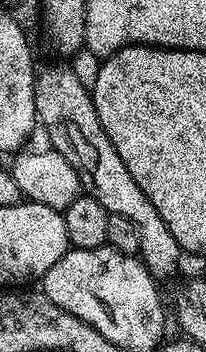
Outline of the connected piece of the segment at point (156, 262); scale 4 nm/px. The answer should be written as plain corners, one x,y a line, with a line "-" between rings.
69,64
61,65
65,66
49,66
45,71
42,69
38,73
35,84
35,112
40,129
42,131
45,129
45,134
49,137
48,145
57,150
59,156
63,156
63,160
67,160
67,164
71,164
71,168
75,168
84,193
88,197
99,200
99,204
103,204
103,208
109,215
127,216
127,220
131,220
131,224
135,224
135,228
139,232
139,248
141,249
139,257
149,269
150,274
158,280
171,277
176,272
181,258
183,259
181,245
175,240
175,236
171,236
171,228
167,228
167,224
163,224
163,216
159,216
159,212
155,212
155,204
151,204
151,200
147,200
147,196
143,196
143,188
139,188
139,184
135,184
135,179
131,177
131,172
127,172
127,164
123,164
123,160
119,160
119,152
115,152
111,140
107,140
107,132
103,132
103,124
99,124
93,96
87,89
86,83
85,86
81,83
80,76
69,67

